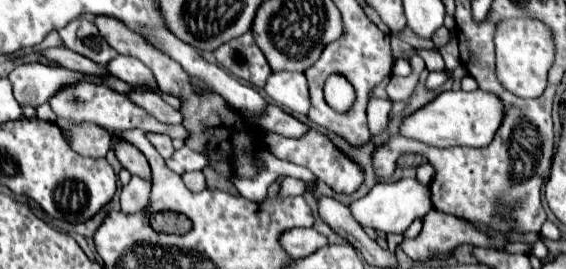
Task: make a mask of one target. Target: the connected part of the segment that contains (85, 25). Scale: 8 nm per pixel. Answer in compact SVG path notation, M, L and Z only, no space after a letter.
M77 17L77 19L69 21L65 27L57 29L57 33L63 39L67 49L71 49L99 65L107 65L111 61L111 57L117 55L111 49L111 45L99 37L95 23L85 17Z

